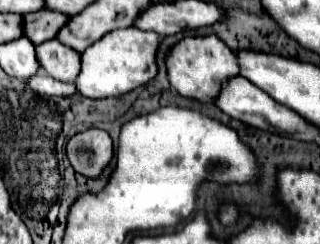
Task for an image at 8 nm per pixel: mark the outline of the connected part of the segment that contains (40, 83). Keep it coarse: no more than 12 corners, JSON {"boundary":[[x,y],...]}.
{"boundary":[[44,73],[26,79],[38,95],[72,95],[76,87]]}

